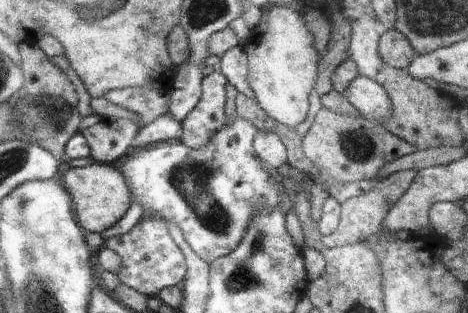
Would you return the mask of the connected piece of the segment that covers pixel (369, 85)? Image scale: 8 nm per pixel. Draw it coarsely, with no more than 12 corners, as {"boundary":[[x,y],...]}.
{"boundary":[[359,75],[345,97],[366,119],[390,117],[392,101],[376,79]]}

